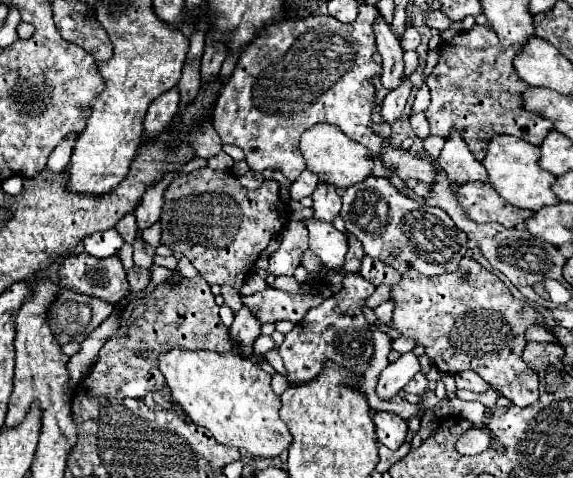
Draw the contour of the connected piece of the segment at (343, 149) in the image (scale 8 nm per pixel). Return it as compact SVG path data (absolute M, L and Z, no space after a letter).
M318 123L306 129L302 133L300 153L306 161L306 169L314 171L320 177L320 181L342 187L342 189L364 181L372 173L372 153L364 145L348 139L336 125Z

